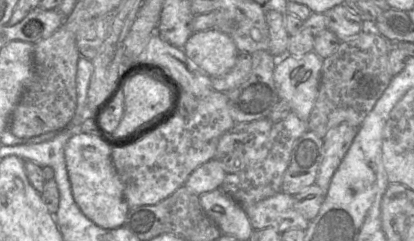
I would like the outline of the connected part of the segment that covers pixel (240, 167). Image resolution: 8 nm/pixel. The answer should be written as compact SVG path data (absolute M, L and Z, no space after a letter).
M294 112L278 122L265 117L250 122L238 122L219 139L215 159L222 162L227 175L220 188L244 209L281 191L283 175L288 167L294 142L308 131L308 121L301 120Z

